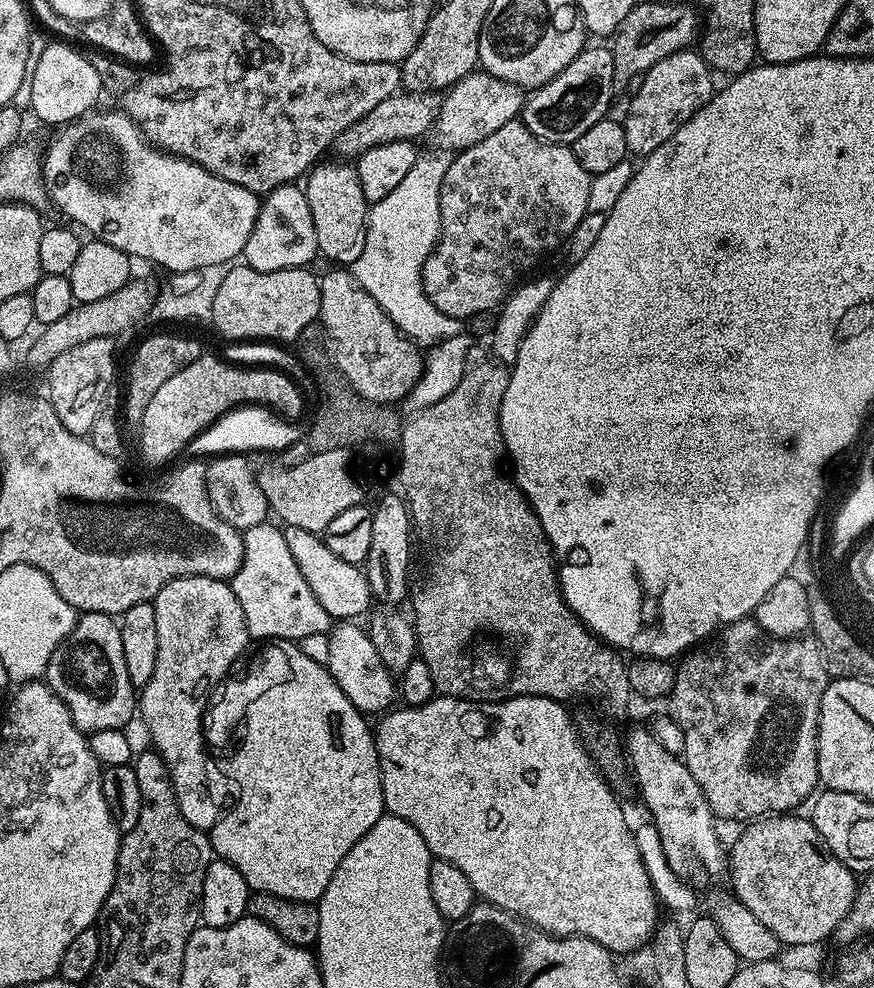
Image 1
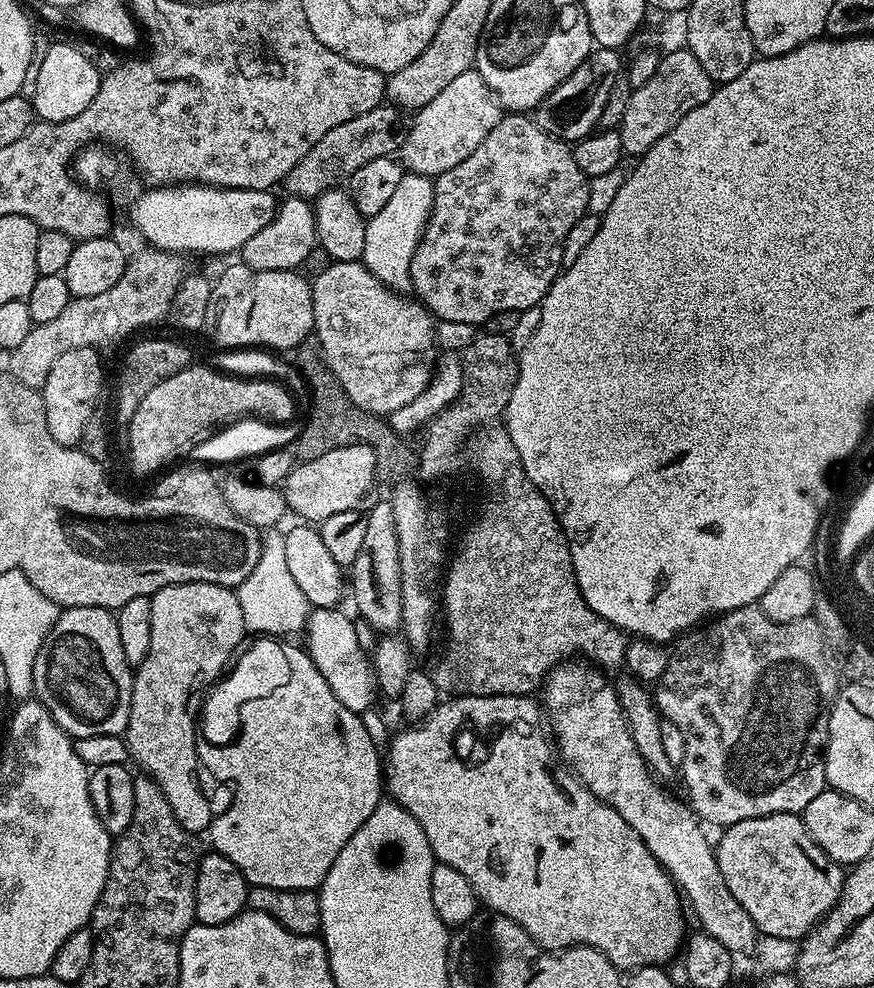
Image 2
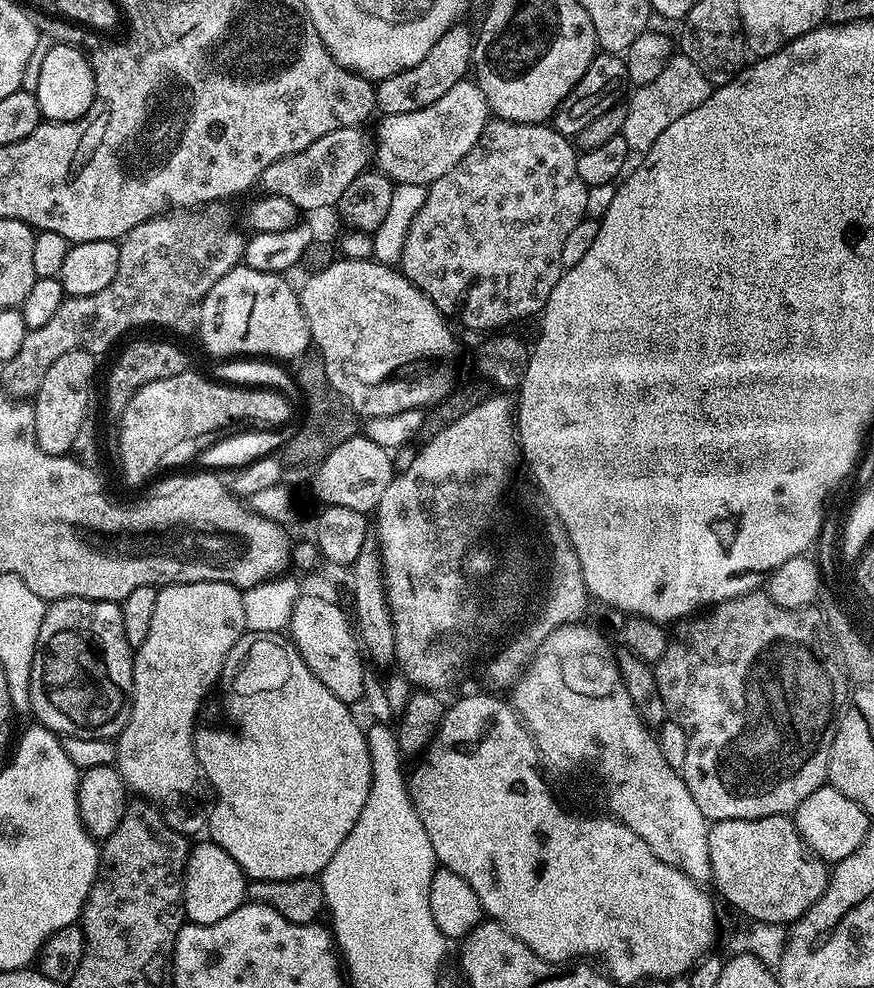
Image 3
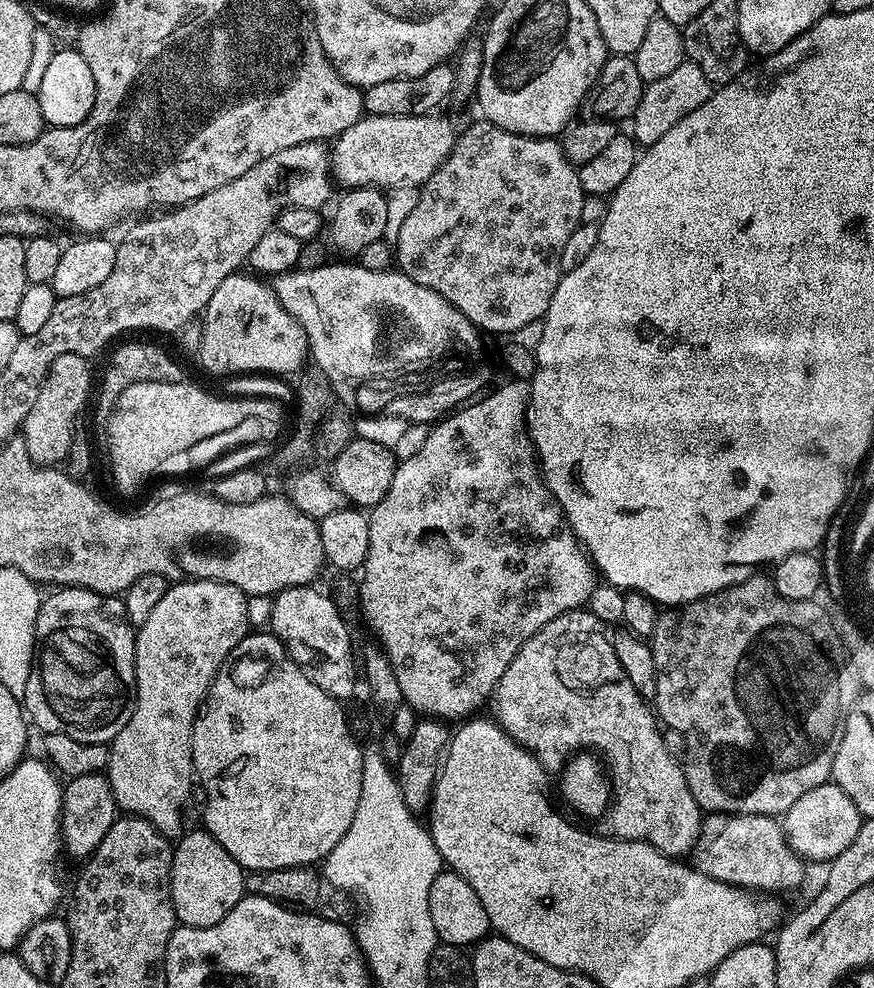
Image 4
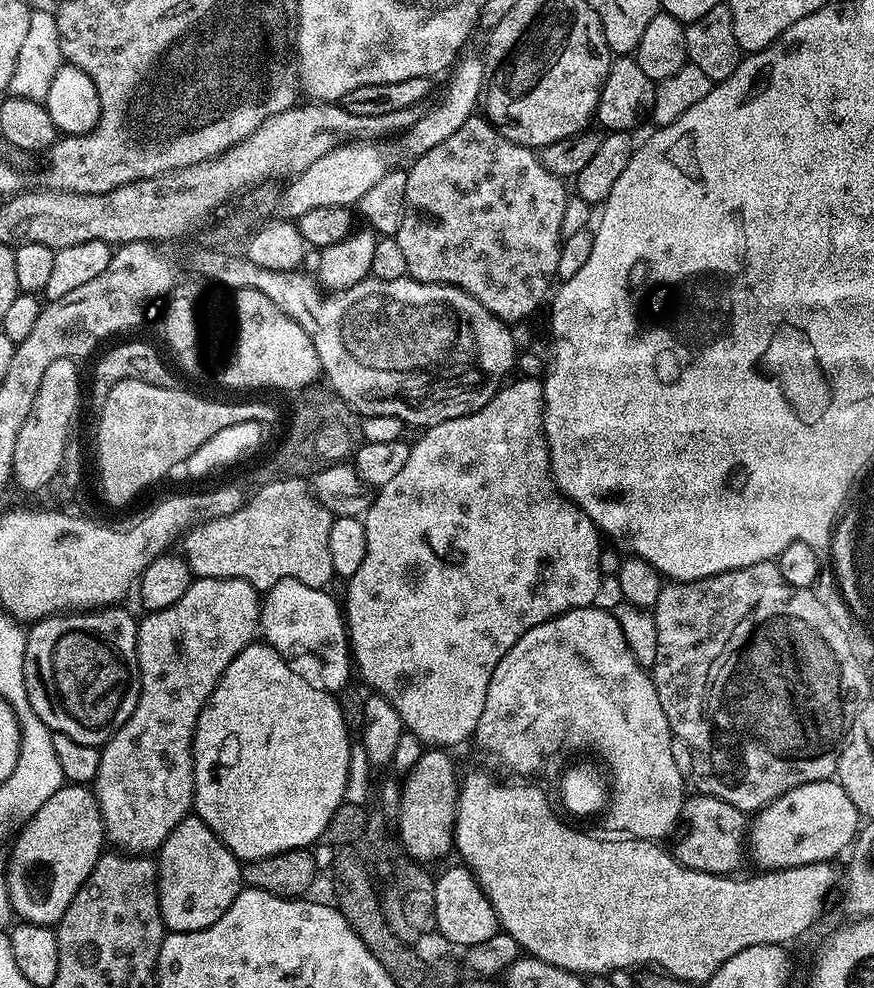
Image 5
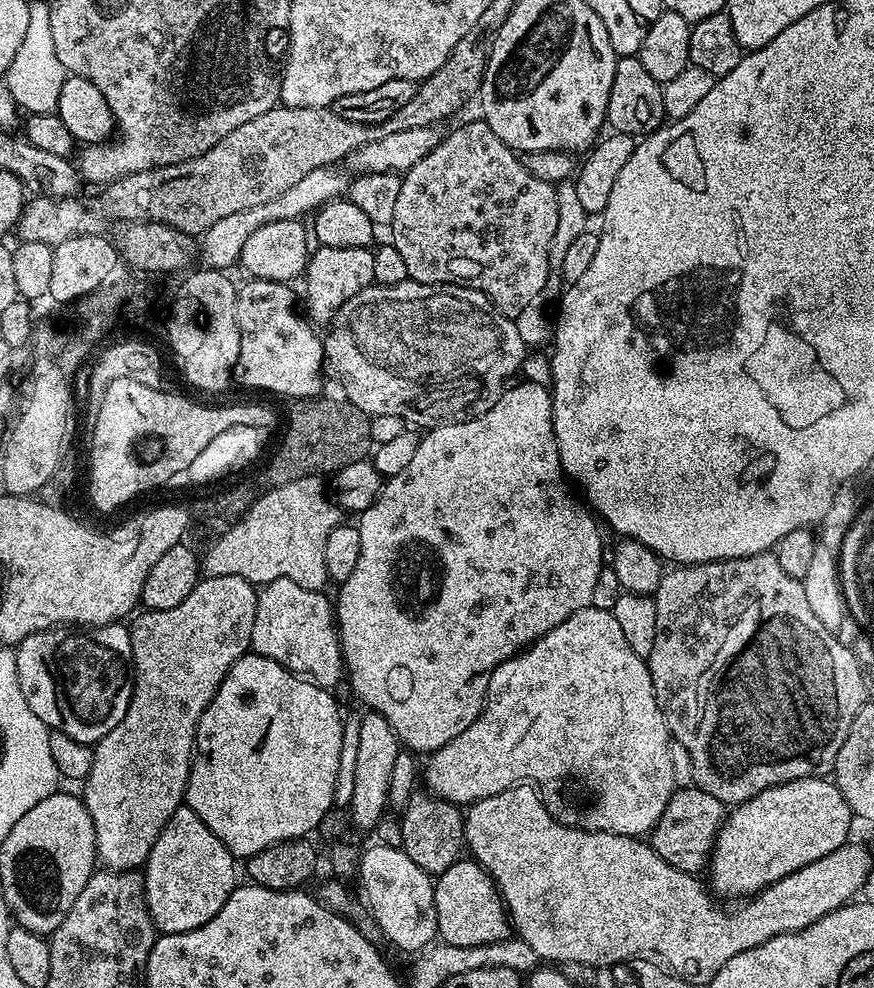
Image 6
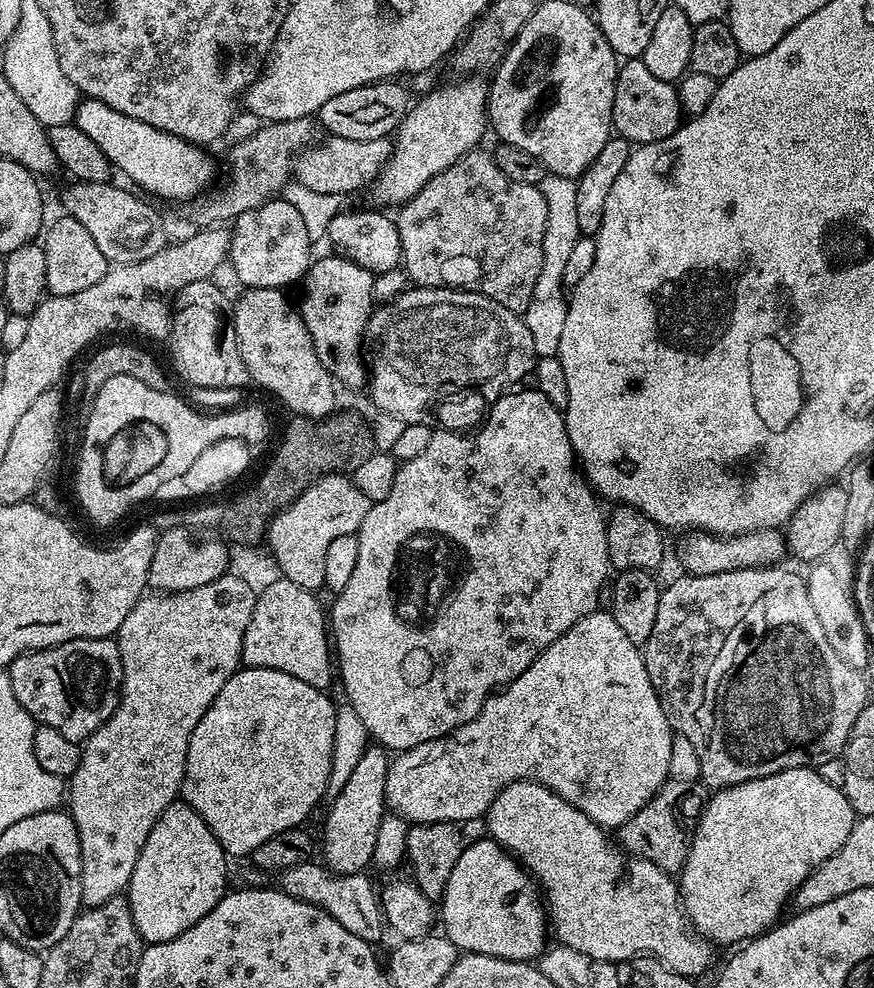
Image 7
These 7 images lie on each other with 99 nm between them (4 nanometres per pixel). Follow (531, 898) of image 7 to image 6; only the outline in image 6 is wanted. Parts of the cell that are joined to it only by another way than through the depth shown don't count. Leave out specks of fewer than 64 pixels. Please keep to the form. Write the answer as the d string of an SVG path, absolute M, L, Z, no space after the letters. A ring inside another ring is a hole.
M461 858L439 873L435 881L439 939L458 947L483 946L510 936L510 921L496 884L488 872L471 858Z

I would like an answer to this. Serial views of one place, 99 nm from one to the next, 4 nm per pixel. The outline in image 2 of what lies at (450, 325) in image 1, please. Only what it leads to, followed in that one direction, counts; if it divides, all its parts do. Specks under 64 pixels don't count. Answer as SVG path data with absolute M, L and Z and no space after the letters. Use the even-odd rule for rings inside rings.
M408 172L398 182L390 202L378 210L378 214L366 220L366 250L362 257L365 268L370 270L387 288L408 290L412 287L410 278L410 262L414 258L414 250L428 225L434 202L434 180L431 176L420 176L416 172Z

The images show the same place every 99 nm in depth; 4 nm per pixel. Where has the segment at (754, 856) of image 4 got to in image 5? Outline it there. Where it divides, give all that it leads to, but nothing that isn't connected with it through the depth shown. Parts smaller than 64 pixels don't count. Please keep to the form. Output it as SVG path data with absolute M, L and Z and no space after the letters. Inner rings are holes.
M692 794L684 801L680 819L674 847L679 864L715 876L739 873L740 863L744 860L744 844L746 848L746 837L750 832L750 820L745 813L730 806L730 802L722 802L713 796Z

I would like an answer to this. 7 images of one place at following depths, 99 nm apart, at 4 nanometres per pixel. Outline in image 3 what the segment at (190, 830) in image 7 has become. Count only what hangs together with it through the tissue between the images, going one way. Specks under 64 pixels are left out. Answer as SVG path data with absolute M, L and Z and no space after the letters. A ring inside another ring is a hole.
M211 838L201 844L191 845L188 861L184 867L184 914L191 923L213 924L222 922L226 914L234 914L246 900L246 877L244 872Z

